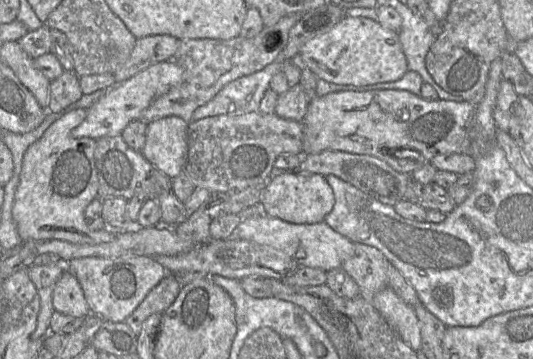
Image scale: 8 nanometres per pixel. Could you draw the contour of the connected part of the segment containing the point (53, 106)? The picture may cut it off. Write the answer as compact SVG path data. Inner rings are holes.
M63 71L62 75L51 82L47 112L60 113L76 103L83 96L79 78L73 71Z

